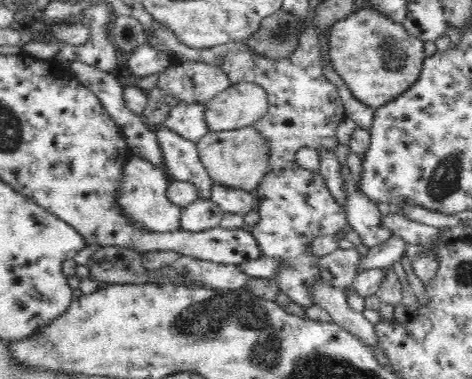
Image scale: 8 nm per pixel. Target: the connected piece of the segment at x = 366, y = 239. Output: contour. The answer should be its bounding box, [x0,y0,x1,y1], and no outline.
[341,165,393,248]

